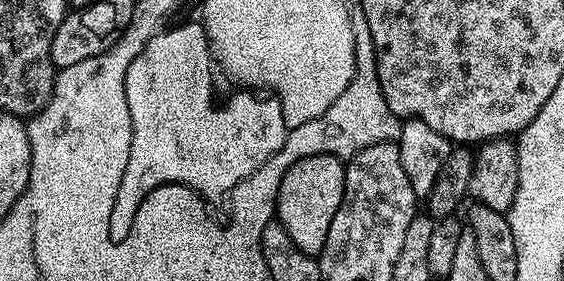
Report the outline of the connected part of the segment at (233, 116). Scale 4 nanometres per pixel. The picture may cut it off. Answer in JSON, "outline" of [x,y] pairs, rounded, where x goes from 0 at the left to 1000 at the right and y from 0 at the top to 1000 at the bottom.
{"outline":[[[351,75],[307,96],[280,114],[287,135],[280,210],[273,217],[273,153],[262,146],[223,263],[230,541],[209,751],[200,751],[209,822],[216,822],[216,794],[230,794],[230,765],[241,762],[252,705],[287,651],[326,651],[365,715],[390,705],[394,680],[395,694],[410,683],[500,527],[511,477],[496,359],[479,331],[422,317],[399,356],[392,395],[372,395],[372,352],[365,352],[372,139],[365,100]]]}

